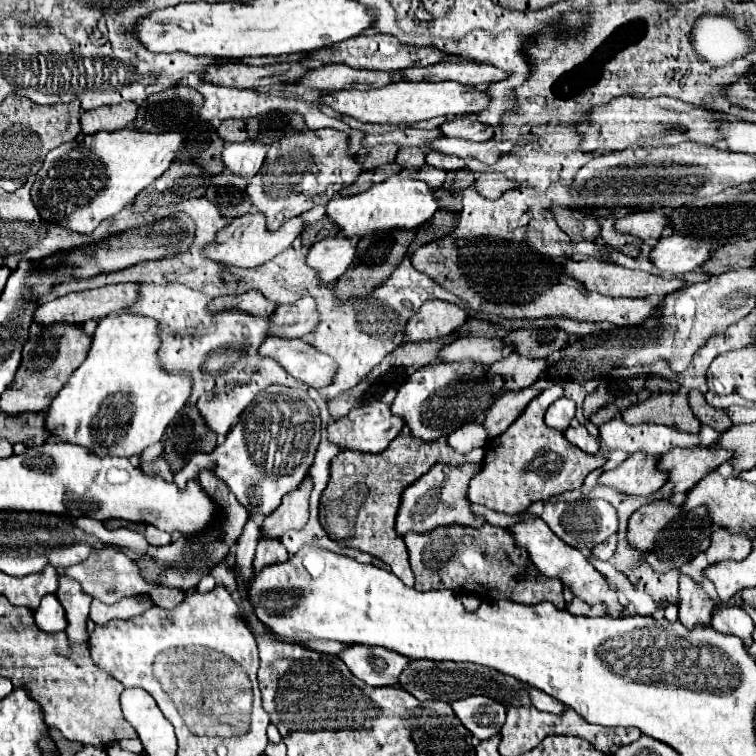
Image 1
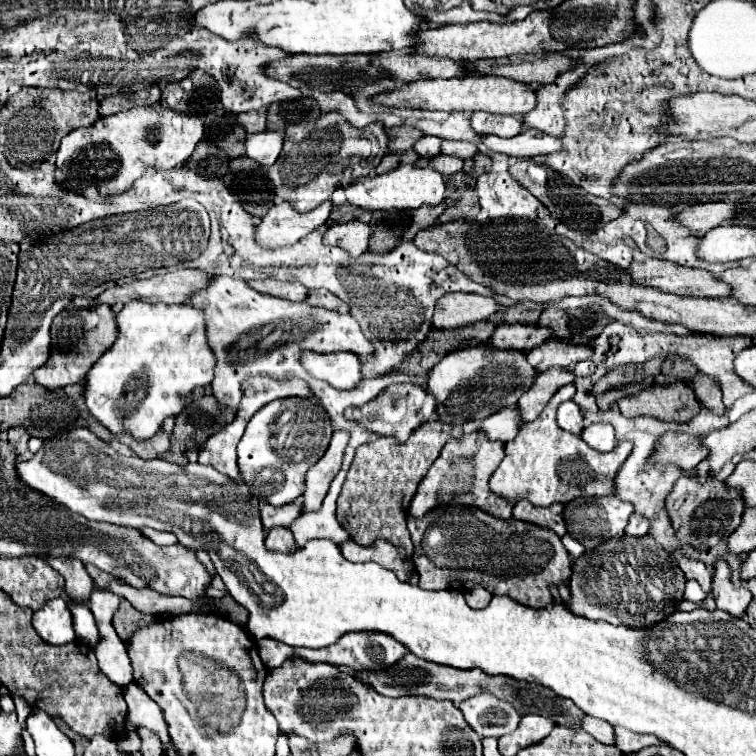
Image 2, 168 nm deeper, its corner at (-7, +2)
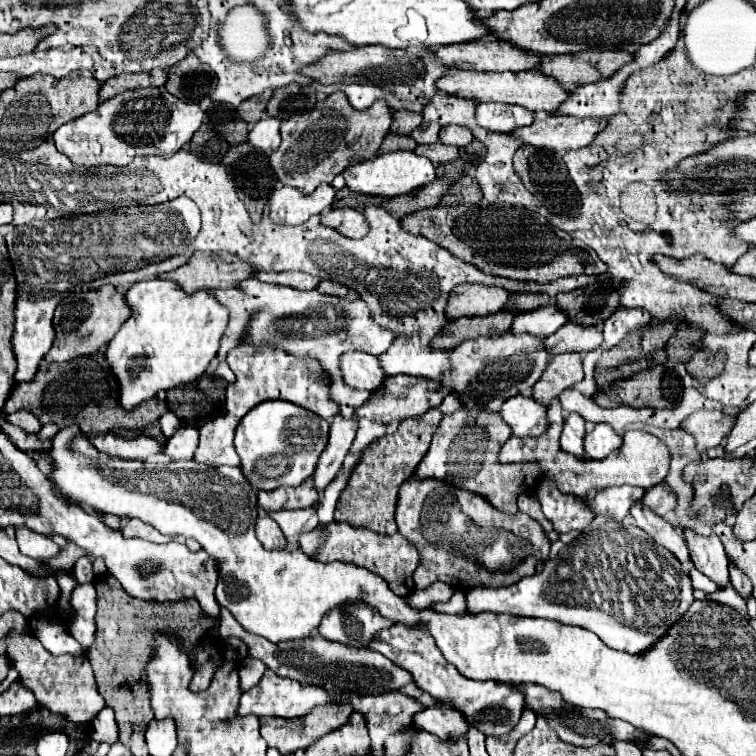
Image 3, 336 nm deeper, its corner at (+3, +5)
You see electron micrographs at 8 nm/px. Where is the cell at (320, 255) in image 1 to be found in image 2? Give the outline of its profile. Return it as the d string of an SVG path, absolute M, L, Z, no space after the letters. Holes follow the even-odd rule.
M358 219L348 223L334 223L324 233L324 241L328 245L338 245L346 249L352 257L358 257L368 249L368 239L370 239L370 225Z

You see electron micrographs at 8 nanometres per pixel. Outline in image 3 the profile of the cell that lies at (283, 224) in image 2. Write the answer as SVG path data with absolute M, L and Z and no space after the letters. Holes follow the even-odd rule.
M320 184L310 196L304 196L292 186L282 186L270 196L270 218L278 226L296 226L312 214L322 214L334 202L334 188Z

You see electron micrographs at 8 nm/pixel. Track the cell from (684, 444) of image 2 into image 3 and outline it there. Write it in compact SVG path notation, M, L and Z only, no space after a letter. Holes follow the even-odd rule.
M700 410L688 416L684 420L684 426L680 428L694 436L698 452L706 452L710 448L716 448L724 440L724 434L728 434L728 430L732 428L734 418L736 414L724 416L720 410Z

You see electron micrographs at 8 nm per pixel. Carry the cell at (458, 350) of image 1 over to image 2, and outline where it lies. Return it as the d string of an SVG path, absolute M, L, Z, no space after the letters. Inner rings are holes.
M538 323L528 325L498 325L496 333L488 341L488 345L496 345L500 349L522 349L530 351L552 337L548 327L540 327Z

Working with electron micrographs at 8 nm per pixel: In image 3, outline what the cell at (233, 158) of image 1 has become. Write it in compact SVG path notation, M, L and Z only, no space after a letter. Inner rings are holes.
M264 116L250 126L248 142L264 154L274 152L280 146L280 120Z

